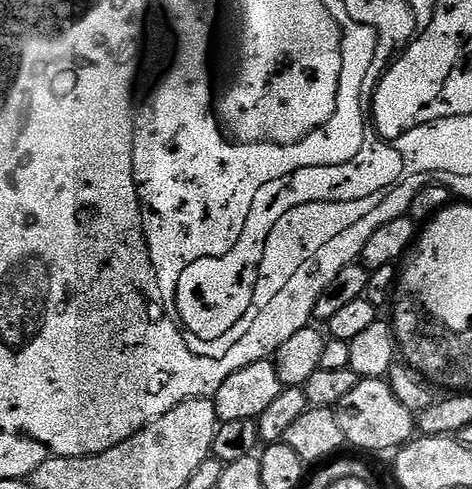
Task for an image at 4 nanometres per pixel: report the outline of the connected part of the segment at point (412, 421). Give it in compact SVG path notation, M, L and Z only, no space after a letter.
M361 379L354 390L335 407L338 425L344 434L344 442L360 451L395 452L413 438L418 423L414 413L394 397L390 385L384 379Z

